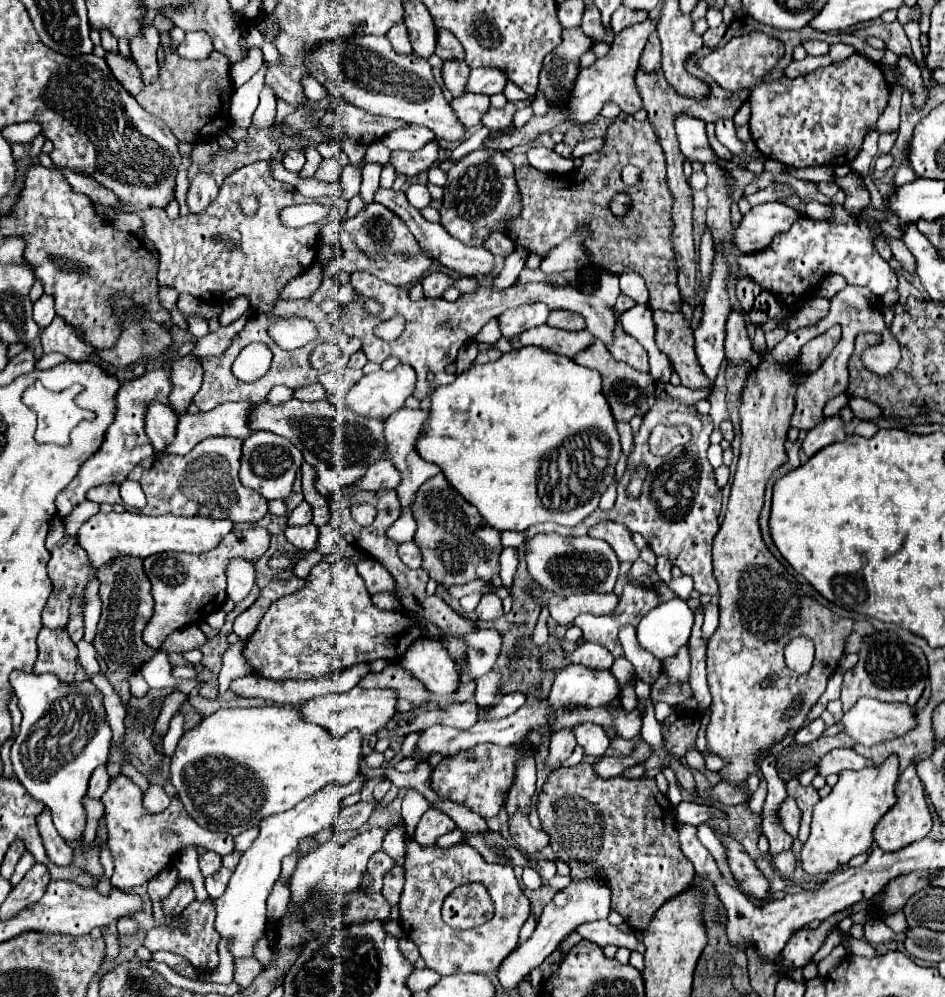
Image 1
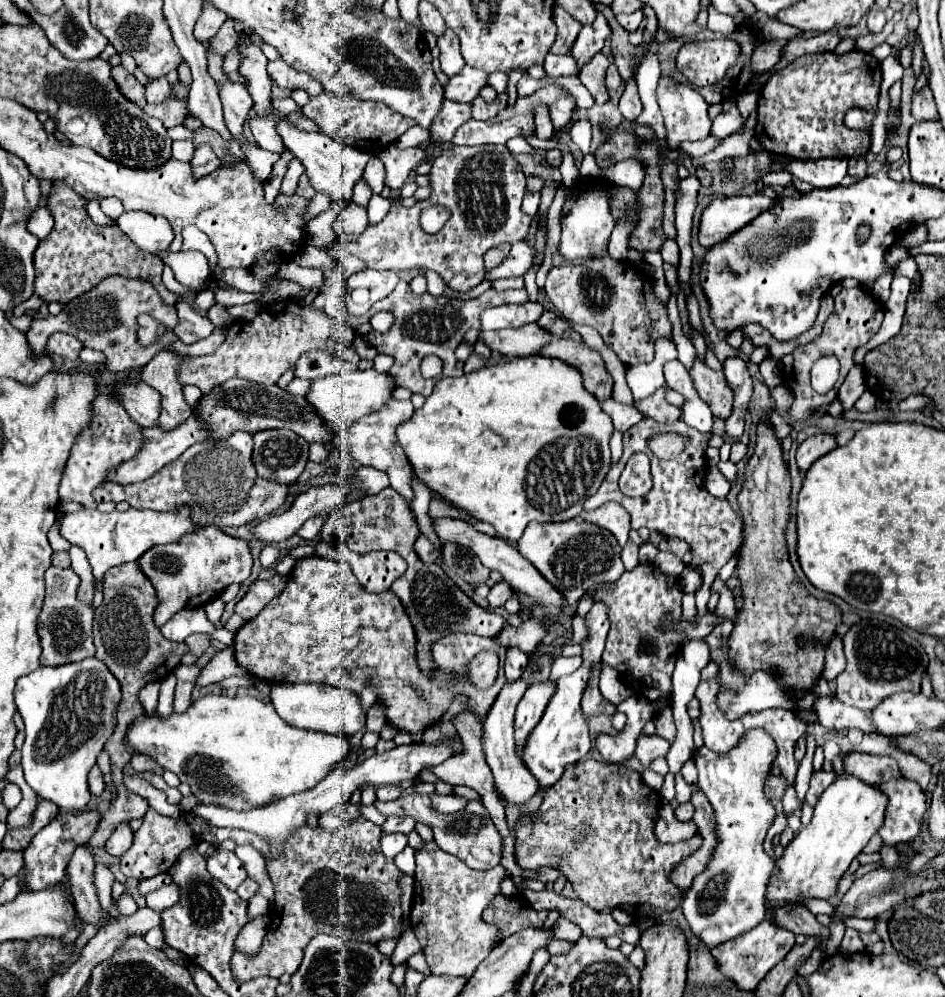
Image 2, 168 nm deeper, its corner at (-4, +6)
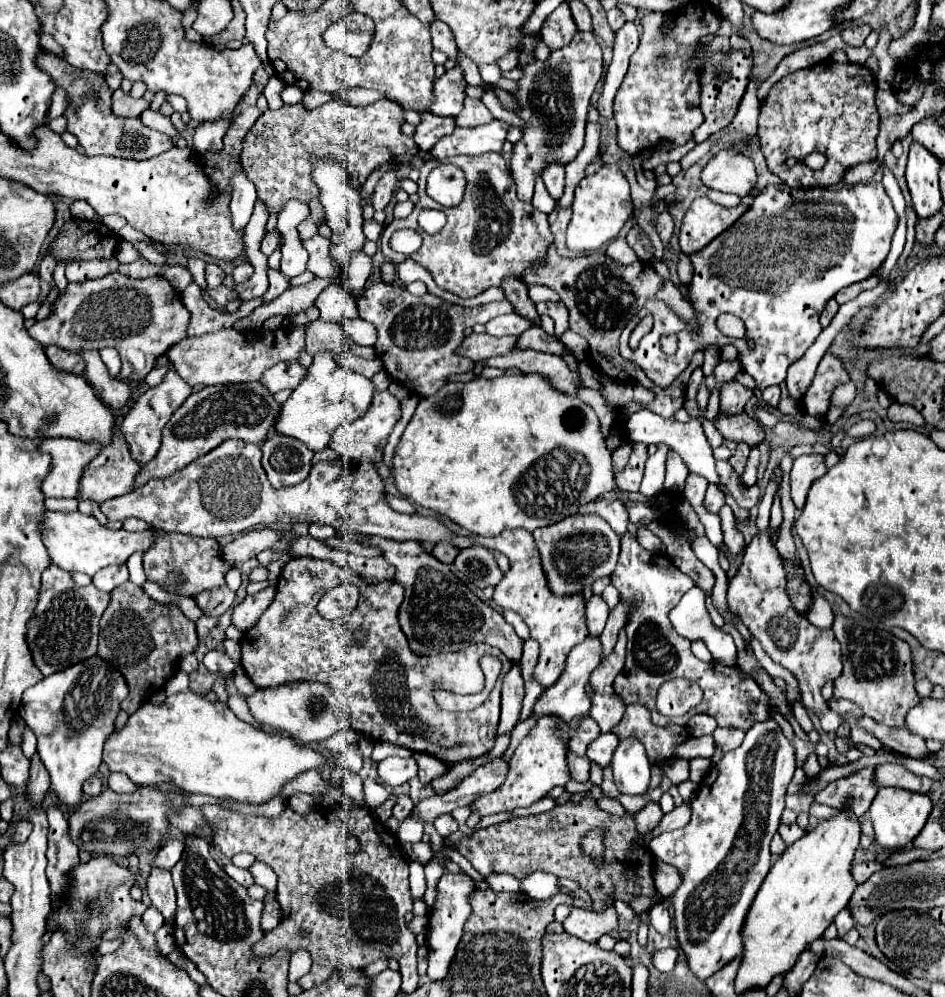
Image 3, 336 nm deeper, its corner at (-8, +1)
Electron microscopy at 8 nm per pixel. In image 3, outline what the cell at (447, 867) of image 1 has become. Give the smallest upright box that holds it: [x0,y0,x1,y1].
[427,872,475,980]

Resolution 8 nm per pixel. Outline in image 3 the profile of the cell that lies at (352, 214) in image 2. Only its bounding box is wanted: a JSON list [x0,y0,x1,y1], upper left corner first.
[341,252,373,298]

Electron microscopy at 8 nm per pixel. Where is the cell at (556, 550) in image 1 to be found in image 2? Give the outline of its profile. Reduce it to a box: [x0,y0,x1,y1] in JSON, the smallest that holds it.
[517,521,625,603]

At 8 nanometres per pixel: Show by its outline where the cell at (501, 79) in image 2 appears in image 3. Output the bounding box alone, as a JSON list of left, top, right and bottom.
[479,66,501,82]

